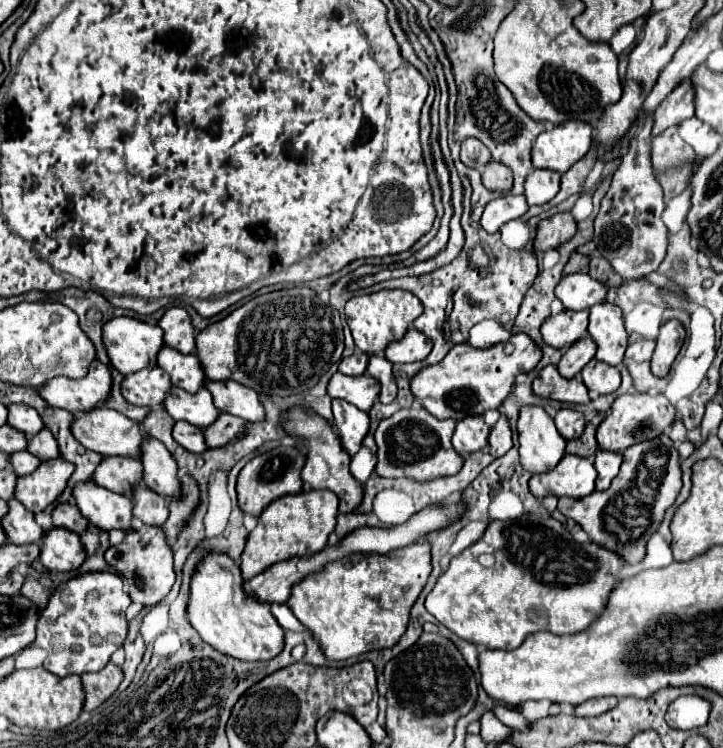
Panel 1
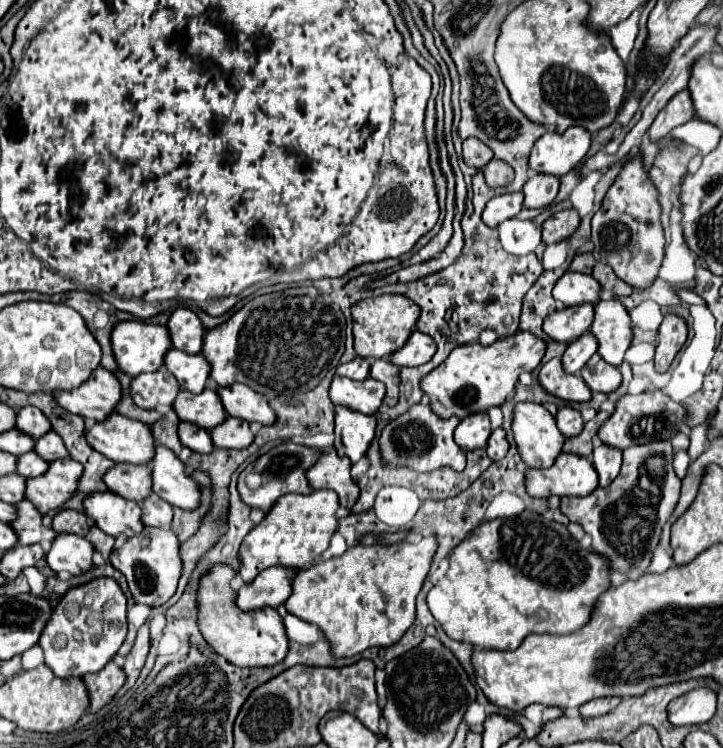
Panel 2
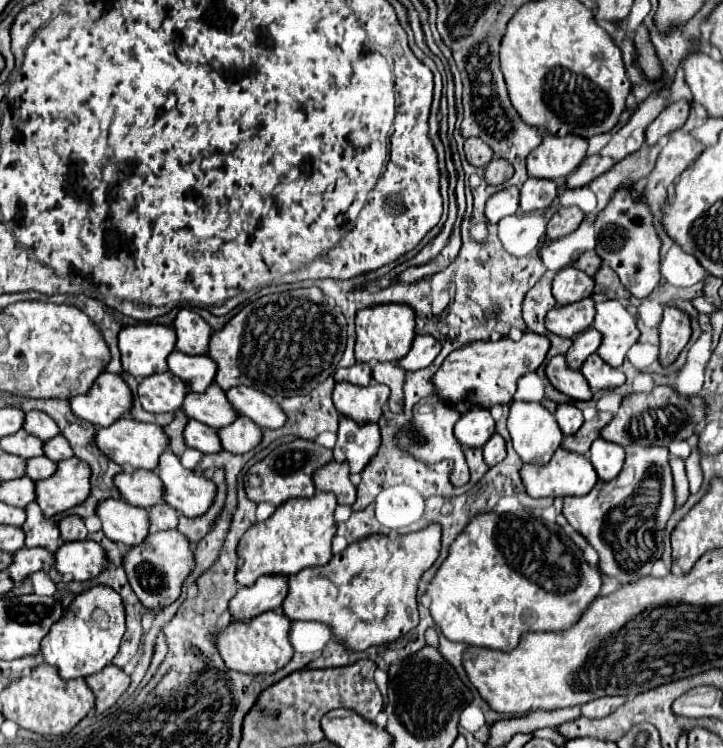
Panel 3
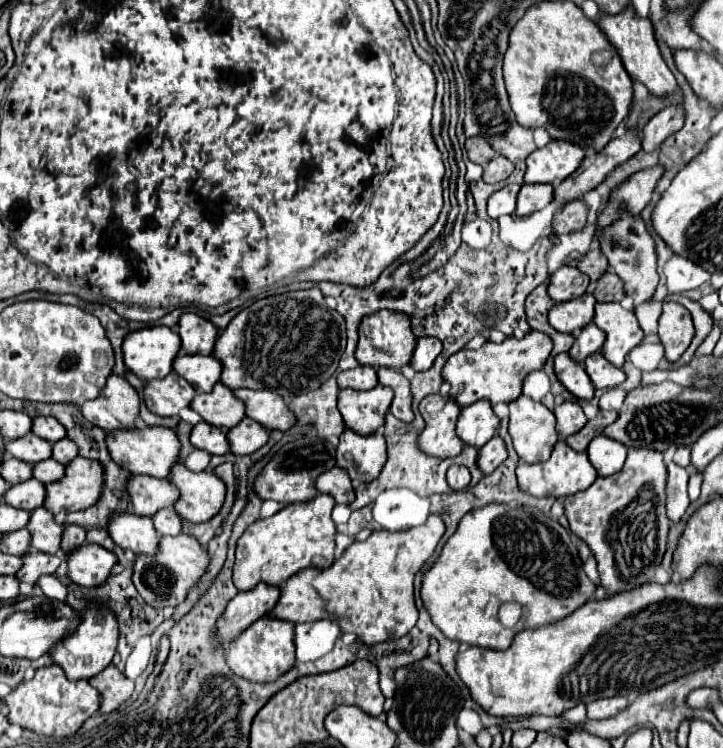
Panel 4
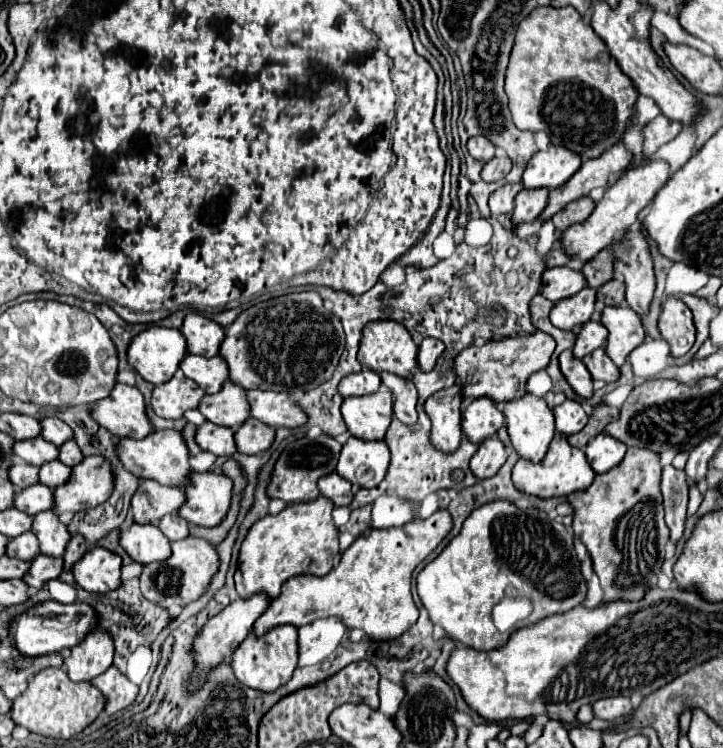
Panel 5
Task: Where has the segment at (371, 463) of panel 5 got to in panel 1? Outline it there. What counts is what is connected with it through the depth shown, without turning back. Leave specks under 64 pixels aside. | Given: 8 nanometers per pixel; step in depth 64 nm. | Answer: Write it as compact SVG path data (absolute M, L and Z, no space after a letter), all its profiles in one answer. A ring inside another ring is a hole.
M334 400L332 410L334 428L340 436L340 444L350 456L354 456L362 448L362 440L370 430L370 416L344 400Z

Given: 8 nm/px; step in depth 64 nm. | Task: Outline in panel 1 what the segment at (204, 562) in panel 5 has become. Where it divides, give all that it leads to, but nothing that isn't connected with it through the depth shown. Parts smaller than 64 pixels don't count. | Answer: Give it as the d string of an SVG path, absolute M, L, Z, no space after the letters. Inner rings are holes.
M142 526L140 530L128 532L124 542L118 546L110 546L104 556L106 556L106 562L124 576L132 602L140 602L144 606L158 604L168 596L168 592L174 586L174 580L176 580L174 554L160 526Z

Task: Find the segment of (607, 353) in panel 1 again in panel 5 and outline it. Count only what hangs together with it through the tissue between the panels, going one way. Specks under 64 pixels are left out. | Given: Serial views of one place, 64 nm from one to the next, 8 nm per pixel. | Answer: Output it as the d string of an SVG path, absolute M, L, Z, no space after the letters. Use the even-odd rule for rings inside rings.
M608 306L604 310L600 322L608 328L606 352L612 358L612 362L620 368L620 366L624 366L628 354L636 346L640 346L646 338L640 316L632 308Z

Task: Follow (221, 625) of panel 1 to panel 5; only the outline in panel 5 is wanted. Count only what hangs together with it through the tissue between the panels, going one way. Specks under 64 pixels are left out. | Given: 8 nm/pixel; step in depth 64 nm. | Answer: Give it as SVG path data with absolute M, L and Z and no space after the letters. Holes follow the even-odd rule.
M288 624L272 628L262 638L256 638L250 632L248 638L236 648L230 662L238 682L242 686L248 686L260 692L274 692L278 690L278 686L284 686L292 678L296 664L298 664L298 630Z

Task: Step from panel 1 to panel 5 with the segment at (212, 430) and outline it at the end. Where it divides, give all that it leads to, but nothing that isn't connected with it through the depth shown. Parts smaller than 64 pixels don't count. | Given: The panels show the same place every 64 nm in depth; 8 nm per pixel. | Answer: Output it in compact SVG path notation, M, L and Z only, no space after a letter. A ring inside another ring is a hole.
M248 418L234 434L238 452L242 454L260 454L266 452L274 442L276 430L268 424L258 422L256 418Z

